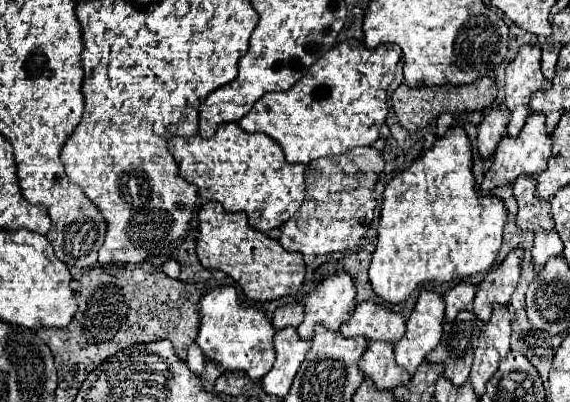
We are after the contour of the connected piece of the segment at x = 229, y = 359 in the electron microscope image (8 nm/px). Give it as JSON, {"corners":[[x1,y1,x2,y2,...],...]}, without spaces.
{"corners":[[219,286,219,288,213,288,207,294,203,294,199,312,201,312,201,326,199,326,199,334,197,334,197,344,201,346,201,350,207,358,221,364,223,370,231,370,231,372,243,370,251,380,261,380,273,368,273,364,275,364,275,350,273,350,275,328,261,310,241,304,237,290,233,286]]}

